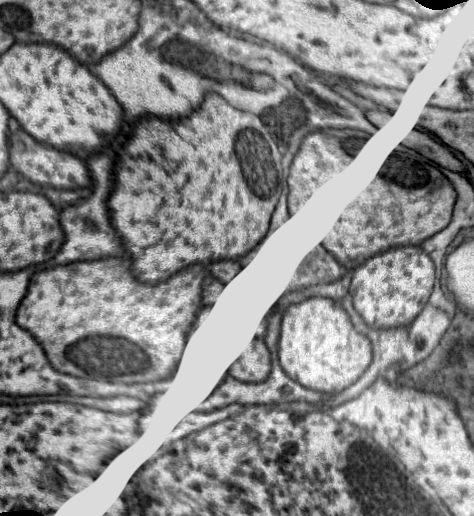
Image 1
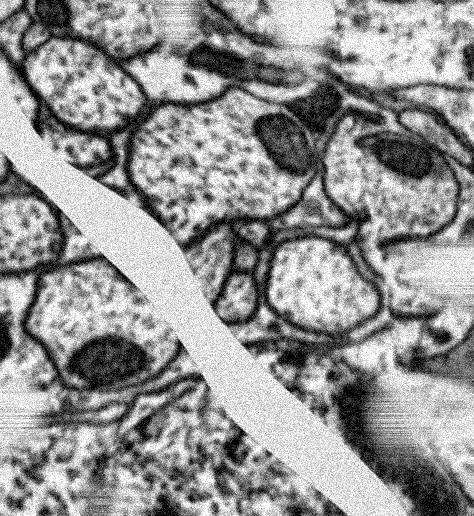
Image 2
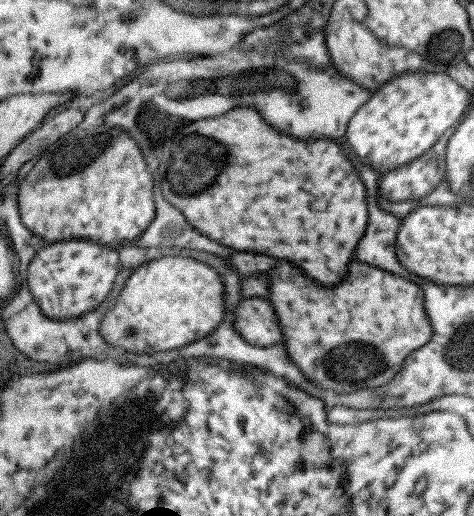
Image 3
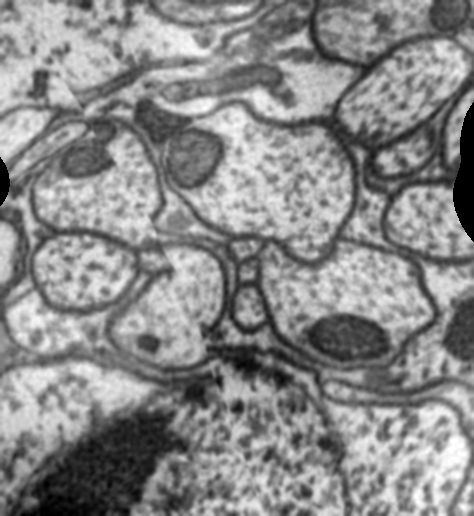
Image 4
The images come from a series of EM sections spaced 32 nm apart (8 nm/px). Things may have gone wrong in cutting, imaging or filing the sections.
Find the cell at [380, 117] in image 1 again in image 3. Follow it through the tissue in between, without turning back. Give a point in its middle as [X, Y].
[35, 145]

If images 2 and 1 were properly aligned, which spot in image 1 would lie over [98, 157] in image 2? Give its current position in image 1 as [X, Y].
[72, 179]

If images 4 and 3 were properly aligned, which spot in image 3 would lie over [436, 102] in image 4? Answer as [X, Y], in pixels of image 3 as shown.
[434, 132]

